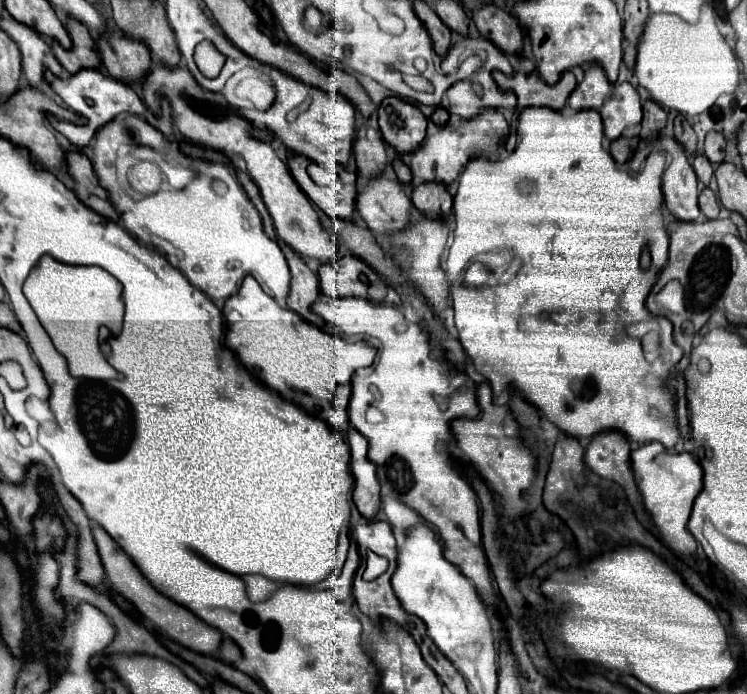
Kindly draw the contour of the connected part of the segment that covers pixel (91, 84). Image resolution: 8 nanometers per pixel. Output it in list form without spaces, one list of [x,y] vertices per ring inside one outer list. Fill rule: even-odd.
[[[92,68],[92,70],[80,70],[78,74],[74,74],[72,78],[66,80],[64,88],[54,88],[54,92],[66,102],[66,106],[68,106],[70,110],[74,110],[74,112],[76,112],[78,116],[82,116],[84,120],[82,120],[80,124],[74,124],[74,122],[58,120],[58,118],[54,118],[52,114],[48,114],[48,120],[50,120],[50,124],[52,124],[60,134],[64,134],[64,136],[66,136],[76,148],[80,148],[80,150],[84,150],[84,148],[90,144],[94,132],[96,132],[102,124],[110,122],[110,120],[116,118],[120,112],[130,112],[130,114],[142,116],[146,122],[150,122],[154,128],[158,128],[166,138],[172,140],[172,136],[174,136],[171,107],[166,98],[161,97],[160,116],[156,116],[150,108],[146,108],[146,104],[138,98],[138,94],[136,94],[126,82],[116,82],[116,78],[110,78],[110,76],[102,74],[102,72],[96,70],[96,68]]]

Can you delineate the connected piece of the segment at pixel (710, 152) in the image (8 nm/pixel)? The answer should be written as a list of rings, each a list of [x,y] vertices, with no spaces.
[[[708,132],[704,142],[704,154],[708,156],[708,160],[720,164],[724,160],[724,148],[726,148],[724,136],[720,132]]]

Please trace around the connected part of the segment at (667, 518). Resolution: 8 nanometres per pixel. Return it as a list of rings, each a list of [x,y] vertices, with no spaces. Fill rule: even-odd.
[[[648,442],[632,452],[632,468],[636,474],[636,484],[642,492],[644,506],[666,544],[684,556],[692,556],[696,552],[696,540],[688,532],[686,524],[694,494],[698,494],[698,490],[702,488],[702,466],[690,452],[670,454],[660,442]]]

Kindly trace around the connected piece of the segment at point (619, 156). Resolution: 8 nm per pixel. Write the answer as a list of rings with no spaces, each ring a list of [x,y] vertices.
[[[620,136],[610,144],[610,154],[618,164],[624,164],[626,158],[630,158],[630,146],[638,144],[638,136],[628,138],[628,136]]]

